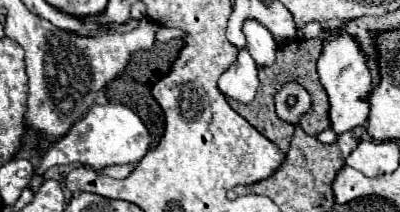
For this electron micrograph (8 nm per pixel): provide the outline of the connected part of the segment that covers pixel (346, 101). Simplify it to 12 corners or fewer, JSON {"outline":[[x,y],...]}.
{"outline":[[318,22],[298,38],[324,42],[318,76],[332,132],[362,126],[372,78],[346,34]]}

